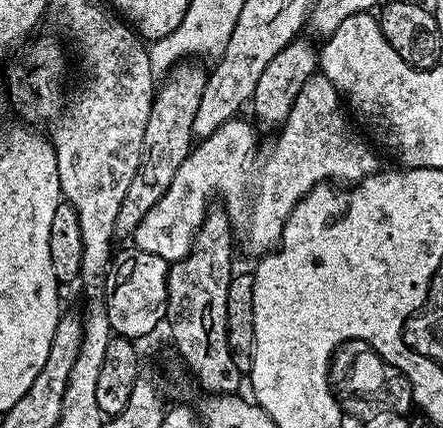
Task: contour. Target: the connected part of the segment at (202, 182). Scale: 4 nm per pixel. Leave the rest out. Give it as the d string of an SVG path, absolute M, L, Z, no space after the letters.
M316 74L300 90L290 117L277 129L278 137L267 152L258 149L253 123L250 125L243 118L224 122L211 136L199 139L191 147L164 198L136 226L133 247L160 254L168 262L182 260L189 254L194 236L211 207L210 199L218 192L241 251L243 248L253 258L273 252L288 214L315 186L327 182L353 186L379 171L375 149L354 133L355 125L350 125L345 115L344 100L336 86L326 76Z

